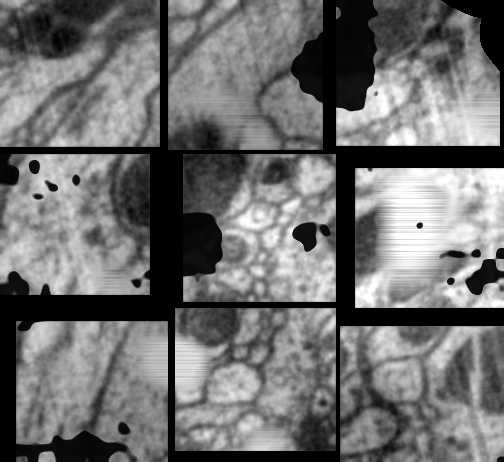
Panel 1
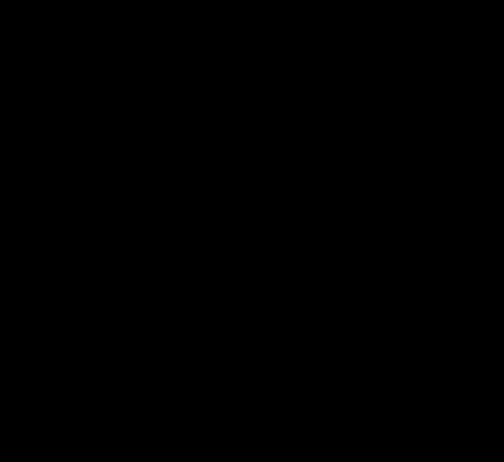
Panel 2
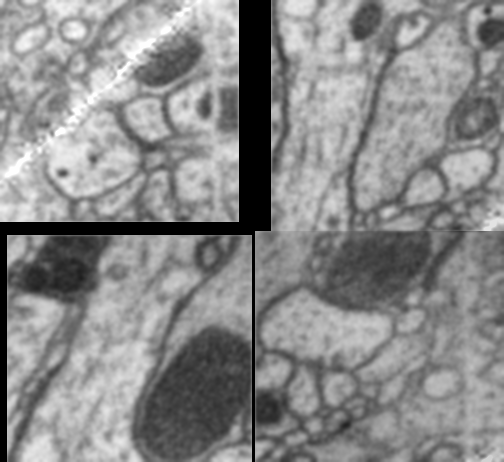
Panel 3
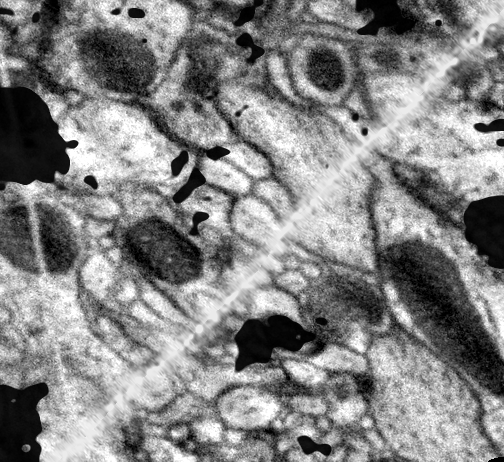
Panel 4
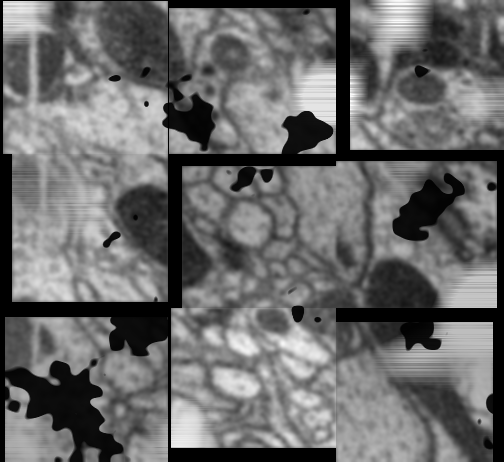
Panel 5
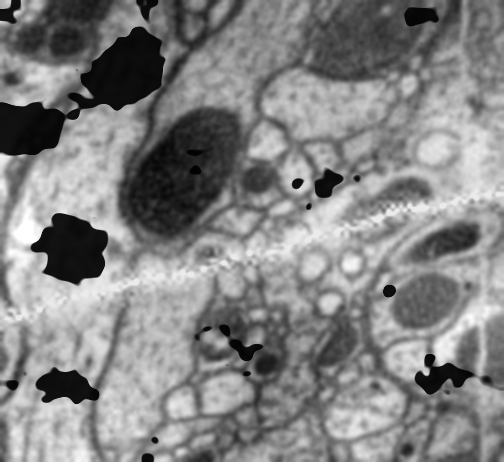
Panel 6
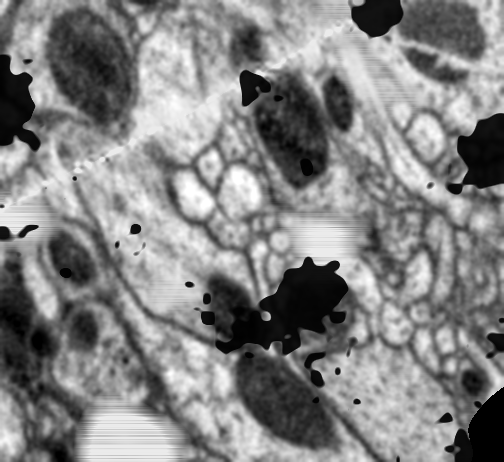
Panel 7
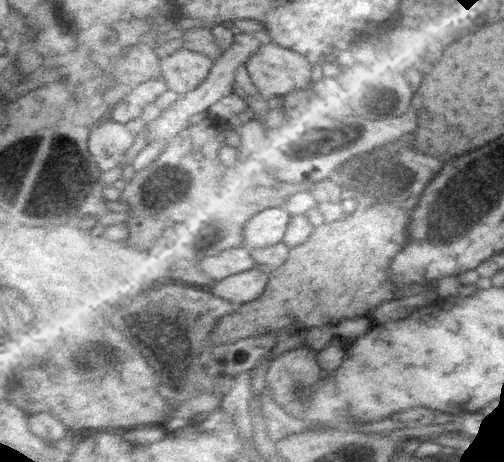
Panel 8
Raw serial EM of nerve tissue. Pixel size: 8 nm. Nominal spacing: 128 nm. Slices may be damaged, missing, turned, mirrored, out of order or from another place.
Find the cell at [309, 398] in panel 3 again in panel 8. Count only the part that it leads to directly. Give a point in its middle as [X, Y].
[267, 226]

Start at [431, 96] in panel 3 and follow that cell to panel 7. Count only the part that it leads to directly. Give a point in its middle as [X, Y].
[406, 415]

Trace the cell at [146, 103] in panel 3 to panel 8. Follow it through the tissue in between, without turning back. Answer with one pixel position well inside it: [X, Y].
[181, 70]

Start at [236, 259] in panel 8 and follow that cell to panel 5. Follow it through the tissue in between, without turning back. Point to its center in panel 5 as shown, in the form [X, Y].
[225, 178]

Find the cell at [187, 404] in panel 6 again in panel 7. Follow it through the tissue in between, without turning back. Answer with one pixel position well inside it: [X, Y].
[396, 328]

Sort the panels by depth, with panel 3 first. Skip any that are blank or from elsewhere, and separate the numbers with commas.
3, 6, 1, 7, 5, 4, 8

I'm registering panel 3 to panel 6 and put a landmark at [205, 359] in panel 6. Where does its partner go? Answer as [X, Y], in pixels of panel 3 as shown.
[457, 137]

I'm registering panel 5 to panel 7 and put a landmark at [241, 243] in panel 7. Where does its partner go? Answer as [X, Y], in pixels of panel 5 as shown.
[285, 228]

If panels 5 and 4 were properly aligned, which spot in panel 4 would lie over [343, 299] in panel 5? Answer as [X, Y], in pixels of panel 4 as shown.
[353, 278]

